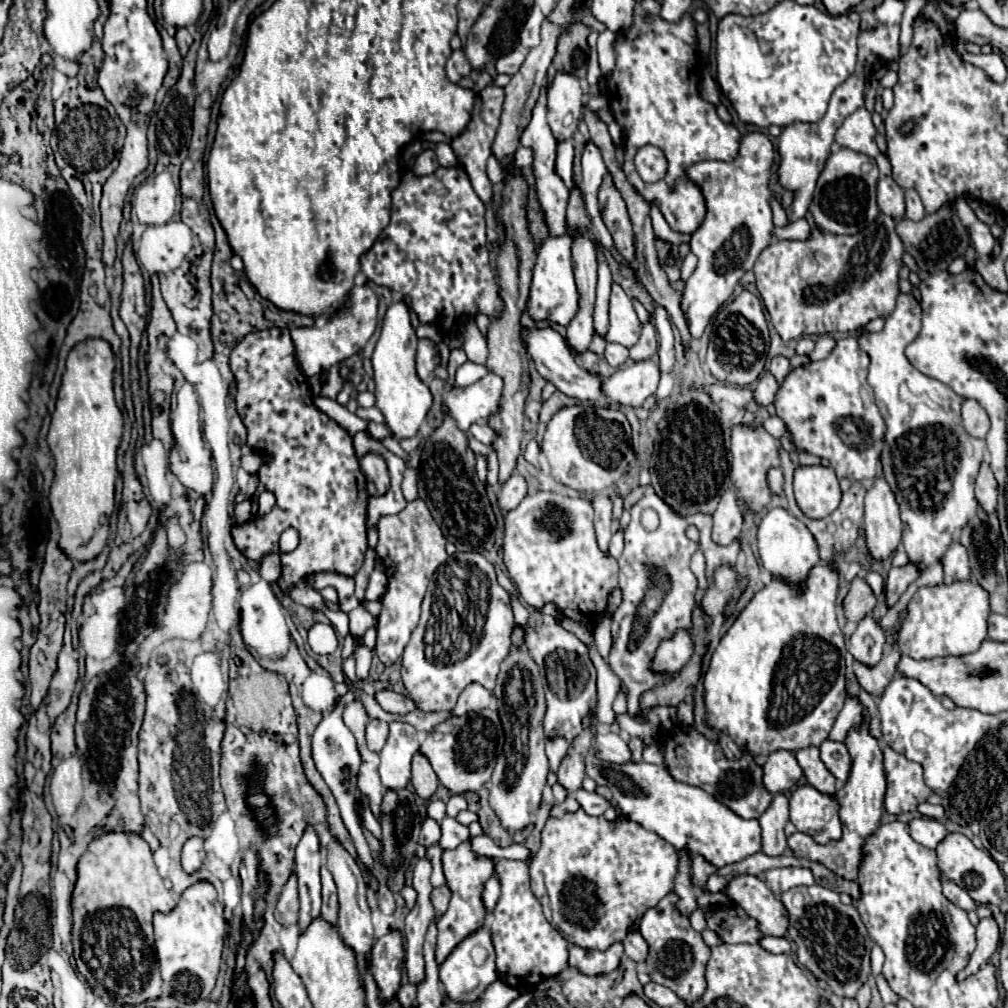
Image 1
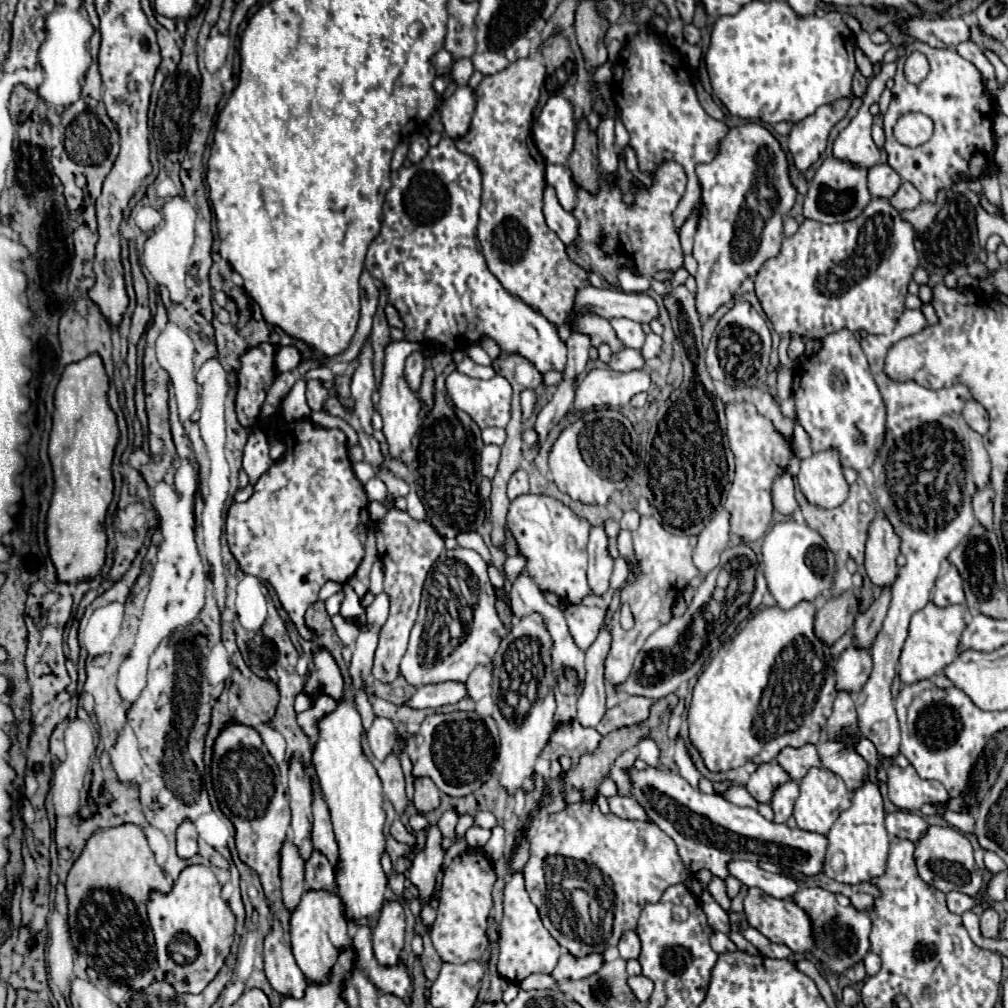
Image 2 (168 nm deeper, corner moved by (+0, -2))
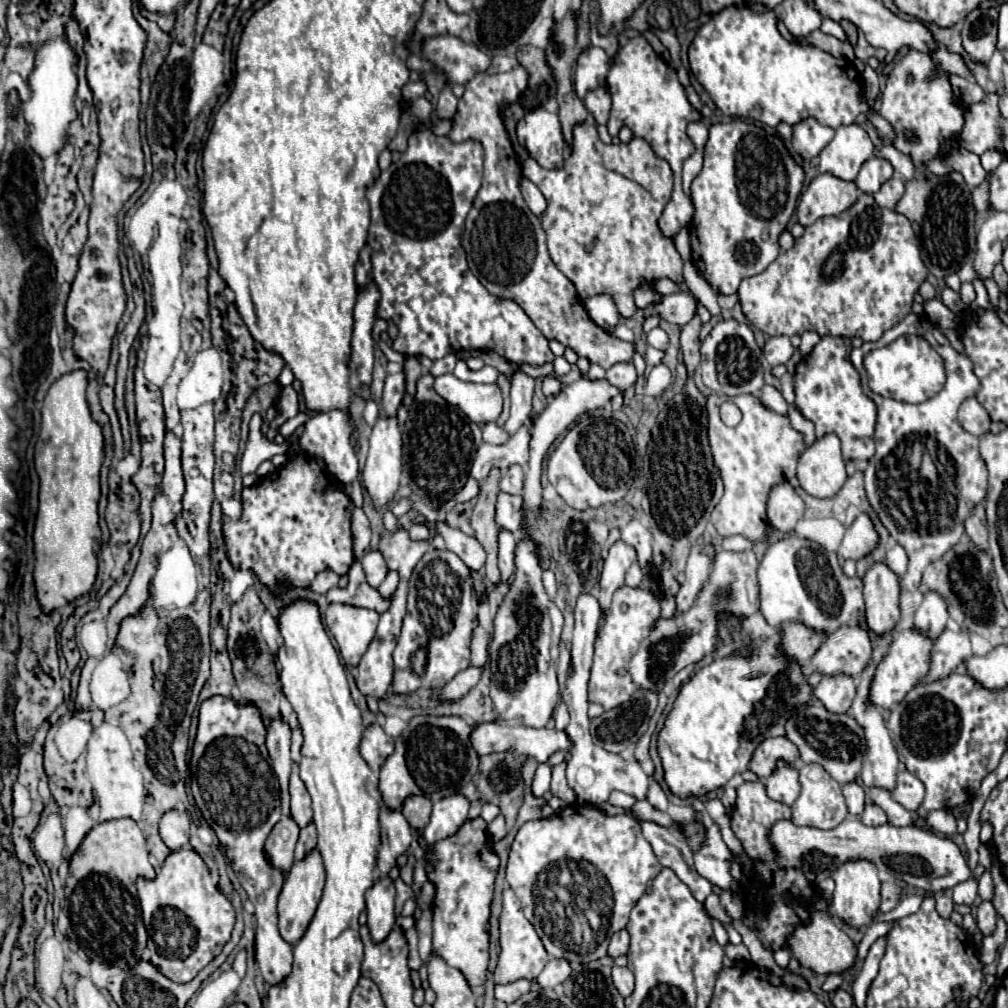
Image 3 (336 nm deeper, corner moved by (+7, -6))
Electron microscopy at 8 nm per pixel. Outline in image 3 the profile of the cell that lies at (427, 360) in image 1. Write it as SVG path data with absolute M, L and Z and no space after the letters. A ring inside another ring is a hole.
M404 372L390 374L390 376L386 378L386 386L384 386L382 402L380 402L380 406L382 406L384 412L386 412L386 416L394 416L394 414L396 414L396 410L398 410L400 404L402 404L404 392L406 392L406 376L404 376Z

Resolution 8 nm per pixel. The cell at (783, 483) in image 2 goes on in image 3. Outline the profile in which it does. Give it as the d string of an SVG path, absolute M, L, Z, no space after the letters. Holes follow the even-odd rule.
M788 482L770 490L768 496L768 522L780 532L792 532L796 522L804 516L804 502Z

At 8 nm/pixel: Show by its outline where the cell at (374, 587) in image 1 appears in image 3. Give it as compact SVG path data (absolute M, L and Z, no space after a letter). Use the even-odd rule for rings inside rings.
M370 550L366 552L366 556L362 558L362 568L366 572L366 580L372 588L378 588L382 584L382 580L388 574L386 562L382 560L382 554L378 550Z

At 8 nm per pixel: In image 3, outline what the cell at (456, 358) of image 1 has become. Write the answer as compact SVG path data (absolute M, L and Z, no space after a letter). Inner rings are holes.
M430 374L418 380L418 392L404 424L404 434L406 450L412 458L408 462L410 488L418 498L424 498L432 510L442 510L444 504L464 488L476 448L482 444L482 430L470 422L460 408L446 404L446 400L434 392L432 384L434 376Z

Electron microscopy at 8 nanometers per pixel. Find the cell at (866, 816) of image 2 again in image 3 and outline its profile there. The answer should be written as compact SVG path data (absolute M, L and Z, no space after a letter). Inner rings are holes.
M848 860L832 872L832 880L836 882L836 890L832 898L834 914L854 928L870 926L872 916L878 912L878 904L880 904L878 868L870 860Z

